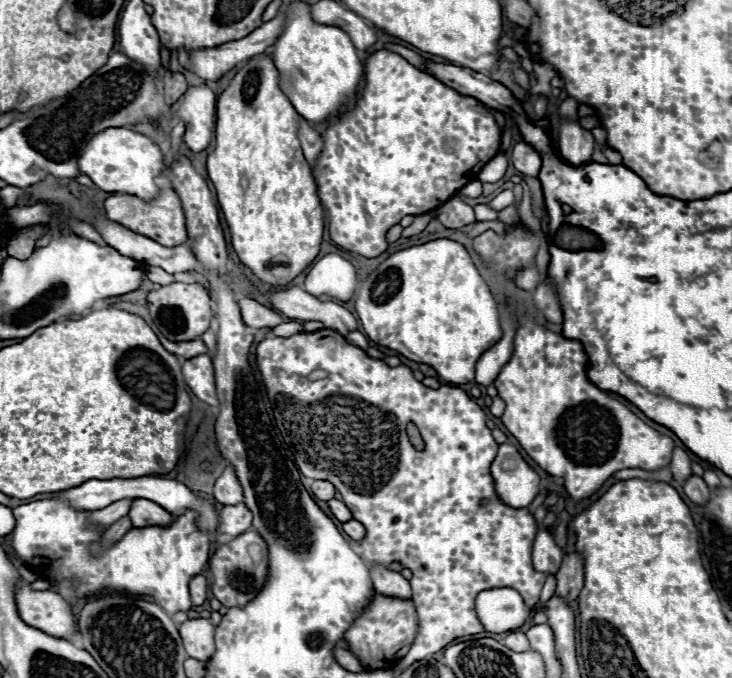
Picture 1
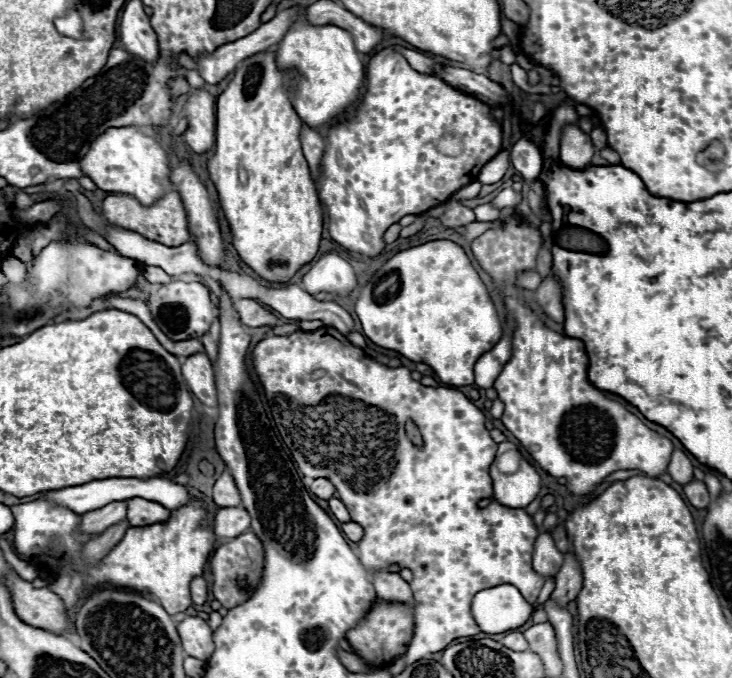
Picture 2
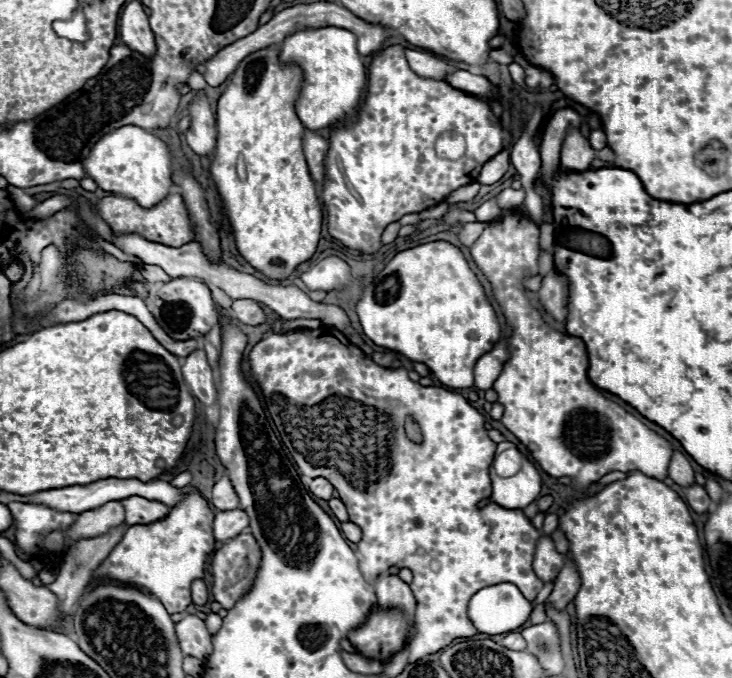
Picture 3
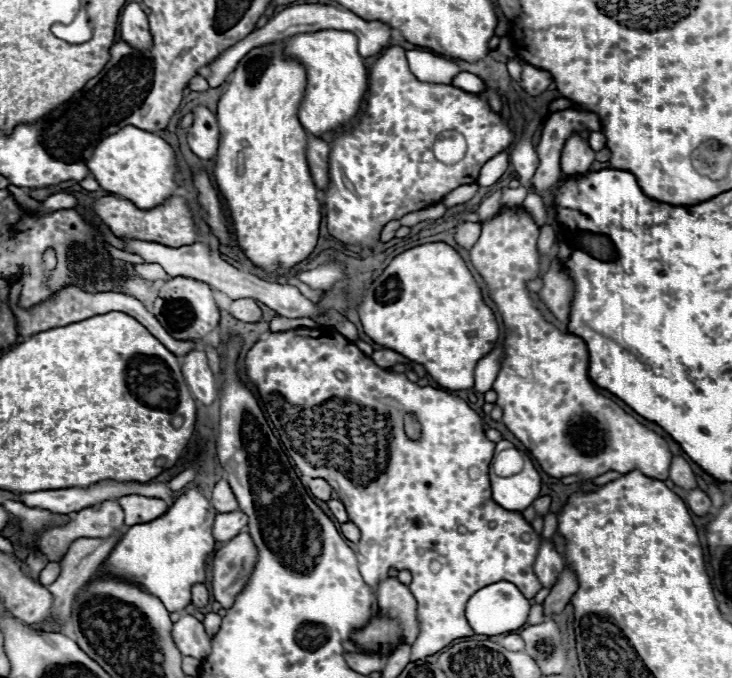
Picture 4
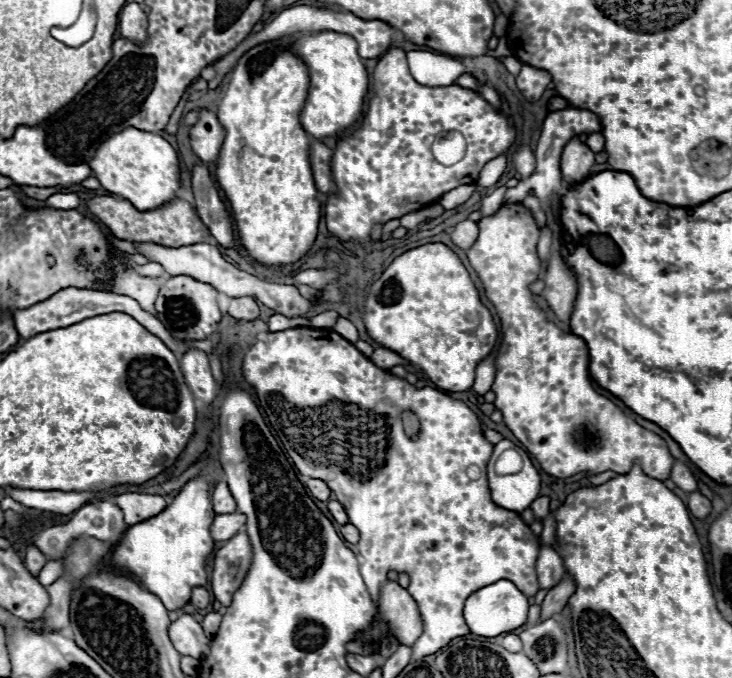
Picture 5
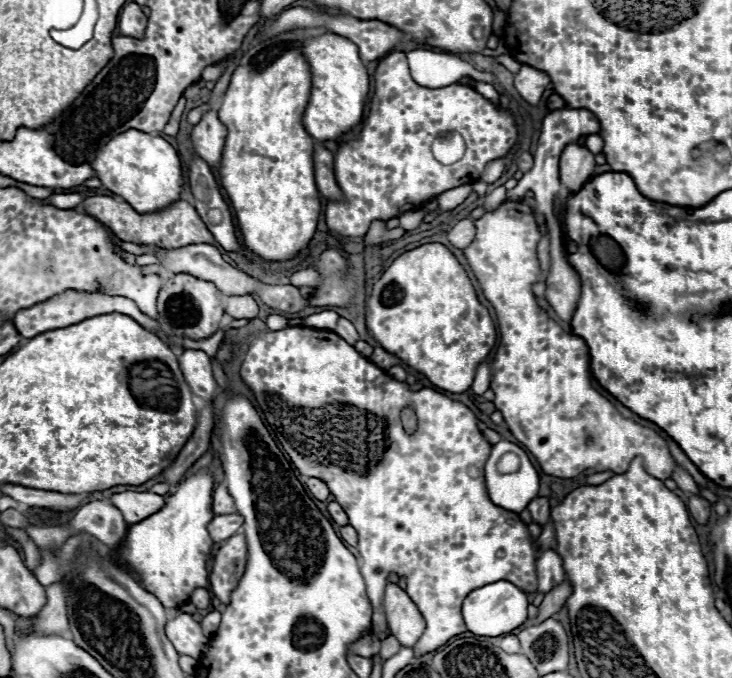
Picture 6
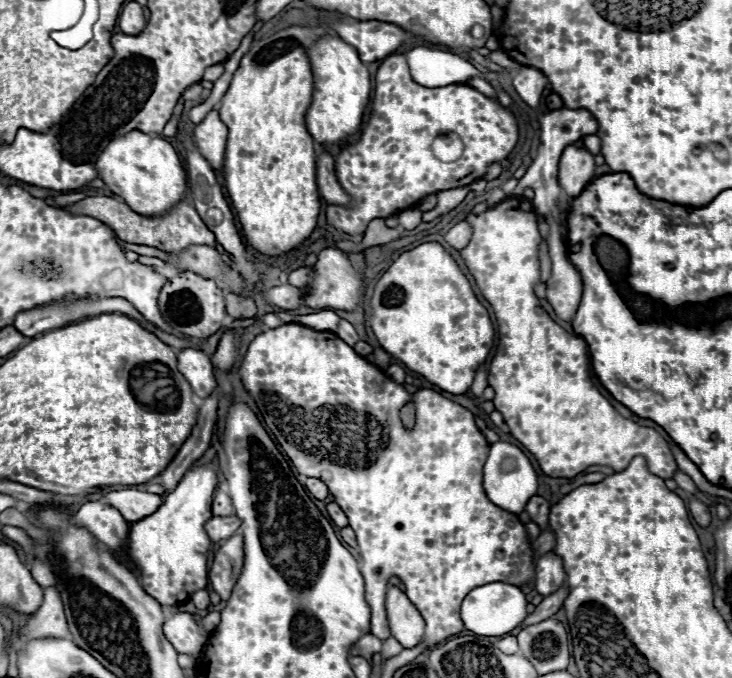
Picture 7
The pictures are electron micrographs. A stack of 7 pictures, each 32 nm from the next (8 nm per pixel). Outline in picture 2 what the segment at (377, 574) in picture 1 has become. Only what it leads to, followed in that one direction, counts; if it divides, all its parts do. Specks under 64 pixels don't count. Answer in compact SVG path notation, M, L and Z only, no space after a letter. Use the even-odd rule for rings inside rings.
M376 572L372 578L374 590L378 594L378 600L382 602L396 602L396 604L406 604L406 606L414 606L414 596L412 590L408 586L408 582L404 582L400 578L400 574L390 574L390 572Z

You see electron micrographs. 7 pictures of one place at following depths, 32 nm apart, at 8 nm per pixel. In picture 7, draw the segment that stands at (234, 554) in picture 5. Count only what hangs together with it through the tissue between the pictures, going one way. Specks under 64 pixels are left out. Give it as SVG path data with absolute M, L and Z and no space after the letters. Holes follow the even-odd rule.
M230 536L214 554L212 568L208 572L212 588L220 594L220 598L226 602L230 598L230 592L242 572L244 564L244 540L242 536Z

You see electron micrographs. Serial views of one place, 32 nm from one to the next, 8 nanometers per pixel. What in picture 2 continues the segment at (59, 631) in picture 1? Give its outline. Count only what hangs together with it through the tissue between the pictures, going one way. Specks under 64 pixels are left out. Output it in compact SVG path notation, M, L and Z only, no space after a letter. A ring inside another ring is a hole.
M10 570L2 582L8 588L14 612L22 622L54 634L68 632L66 608L52 590L34 588L32 582L22 580L14 570Z

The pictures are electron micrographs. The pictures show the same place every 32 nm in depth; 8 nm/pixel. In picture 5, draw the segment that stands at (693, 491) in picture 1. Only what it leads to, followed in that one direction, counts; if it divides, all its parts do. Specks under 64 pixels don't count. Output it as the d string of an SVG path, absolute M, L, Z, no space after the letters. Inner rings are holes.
M692 492L688 498L688 510L692 512L694 518L704 520L710 514L712 506L710 506L710 500L706 496L702 496L700 492Z

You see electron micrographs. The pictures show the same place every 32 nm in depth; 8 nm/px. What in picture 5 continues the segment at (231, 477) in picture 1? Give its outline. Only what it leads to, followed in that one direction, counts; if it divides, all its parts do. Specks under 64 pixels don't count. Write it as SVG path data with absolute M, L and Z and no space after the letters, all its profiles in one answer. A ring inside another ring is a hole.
M226 482L216 484L216 488L212 492L212 504L214 504L216 514L232 514L232 512L236 512L236 502L234 502Z

